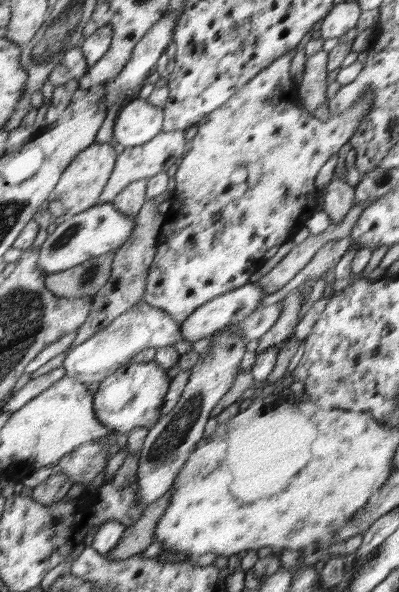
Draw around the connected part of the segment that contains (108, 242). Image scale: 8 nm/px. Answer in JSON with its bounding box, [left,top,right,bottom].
[37,202,135,275]

